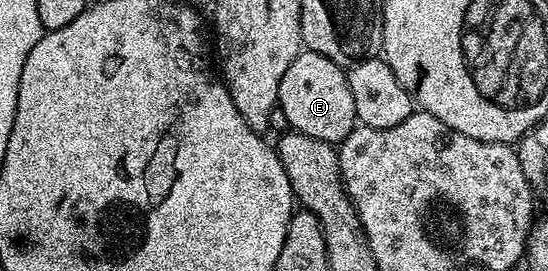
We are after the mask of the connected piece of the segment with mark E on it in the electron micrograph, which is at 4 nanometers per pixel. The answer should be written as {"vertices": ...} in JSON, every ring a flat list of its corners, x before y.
{"vertices":[[310,50,300,51,285,71,277,106,294,131,336,146,357,127,353,90,349,90,347,72,329,58]]}

